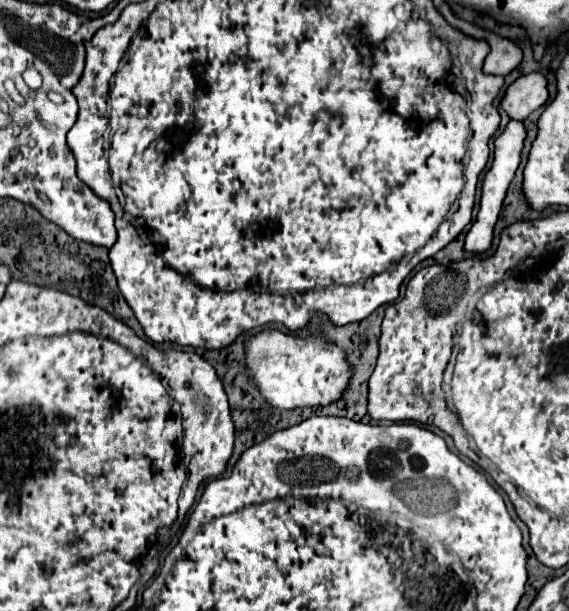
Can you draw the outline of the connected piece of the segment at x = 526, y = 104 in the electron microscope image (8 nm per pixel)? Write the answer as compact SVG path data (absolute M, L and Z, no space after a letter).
M533 72L517 78L505 92L499 108L507 112L511 120L525 120L533 110L543 106L549 98L547 80L543 74Z

